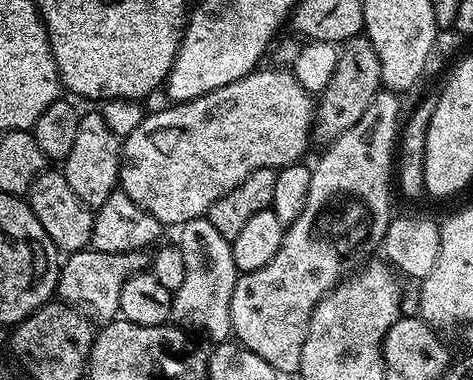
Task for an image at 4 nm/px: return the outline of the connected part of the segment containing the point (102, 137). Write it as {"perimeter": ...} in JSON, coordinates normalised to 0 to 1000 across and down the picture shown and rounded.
{"perimeter":[[[209,289],[178,292],[163,321],[163,355],[129,450],[154,497],[154,511],[195,553],[209,547],[230,511],[252,495],[252,418],[260,403],[256,361],[230,337]]]}

